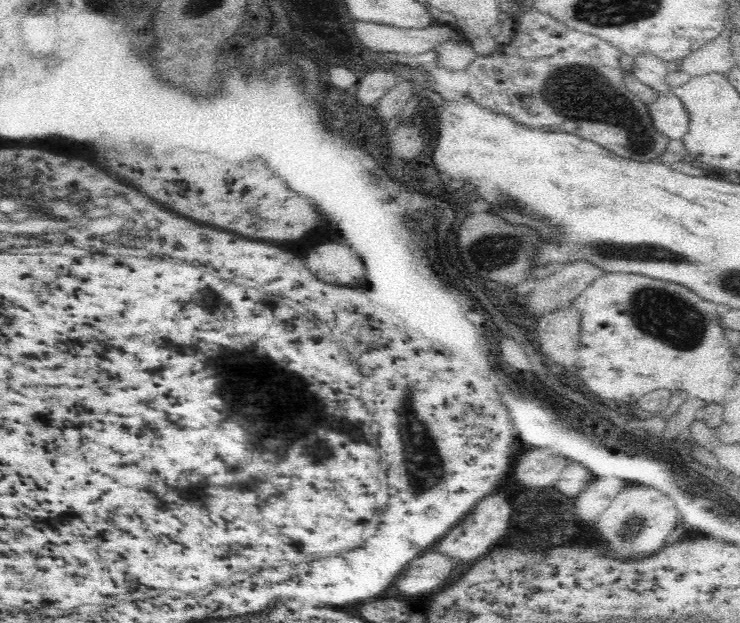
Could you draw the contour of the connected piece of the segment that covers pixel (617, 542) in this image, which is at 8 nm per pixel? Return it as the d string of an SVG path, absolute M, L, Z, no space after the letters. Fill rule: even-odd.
M628 486L621 490L608 510L604 510L596 522L600 538L606 542L612 558L630 560L656 554L664 544L666 536L676 528L678 512L670 498L648 486Z

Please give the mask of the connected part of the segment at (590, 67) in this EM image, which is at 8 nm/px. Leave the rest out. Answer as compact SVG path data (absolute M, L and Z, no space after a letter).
M530 8L518 19L516 34L508 44L498 46L497 52L490 56L477 55L465 68L470 78L468 97L492 112L508 115L530 128L538 126L570 132L602 145L616 156L652 162L664 154L671 140L656 130L648 104L625 86L626 71L620 66L619 54L618 48L609 42L568 28L549 14Z

